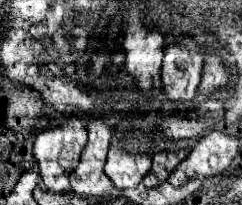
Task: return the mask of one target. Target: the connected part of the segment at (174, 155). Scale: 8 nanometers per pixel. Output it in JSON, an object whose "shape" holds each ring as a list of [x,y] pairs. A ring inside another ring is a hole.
{"shape":[[[180,150],[180,152],[156,152],[152,156],[152,168],[144,176],[142,184],[152,188],[152,186],[158,186],[160,182],[164,182],[170,176],[170,172],[174,170],[174,166],[184,158],[184,154],[186,154],[184,150]]]}

